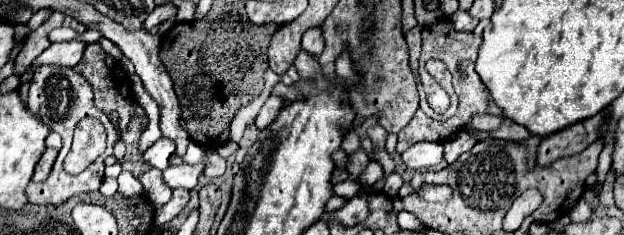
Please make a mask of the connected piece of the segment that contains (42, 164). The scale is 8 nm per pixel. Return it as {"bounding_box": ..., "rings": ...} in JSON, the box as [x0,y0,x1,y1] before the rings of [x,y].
{"bounding_box":[33,149,57,183],"rings":[[[45,149],[45,153],[41,155],[41,159],[35,165],[35,175],[33,175],[33,181],[35,183],[47,179],[47,175],[49,175],[53,163],[55,163],[55,157],[57,157],[57,151],[55,149]]]}

